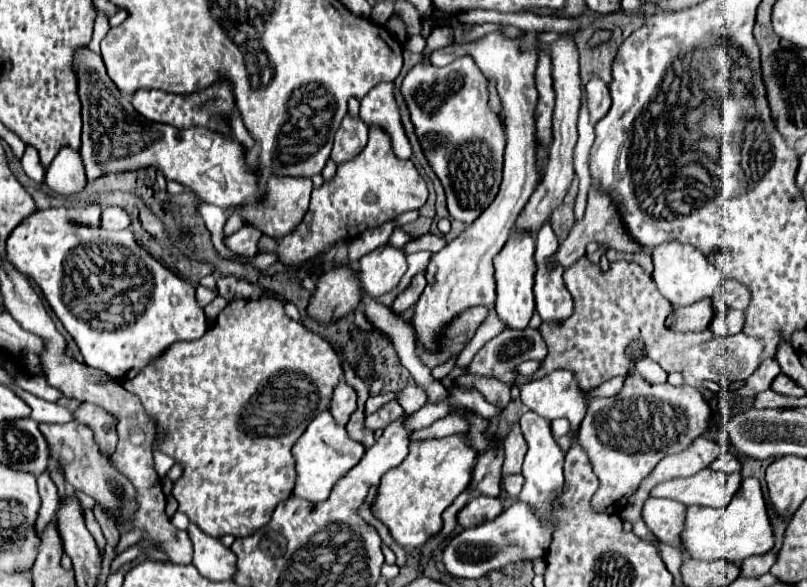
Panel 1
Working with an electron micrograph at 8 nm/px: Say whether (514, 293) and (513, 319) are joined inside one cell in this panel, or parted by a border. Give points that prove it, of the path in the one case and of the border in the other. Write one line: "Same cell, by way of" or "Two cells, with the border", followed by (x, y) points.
Same cell, by way of (510, 305)

